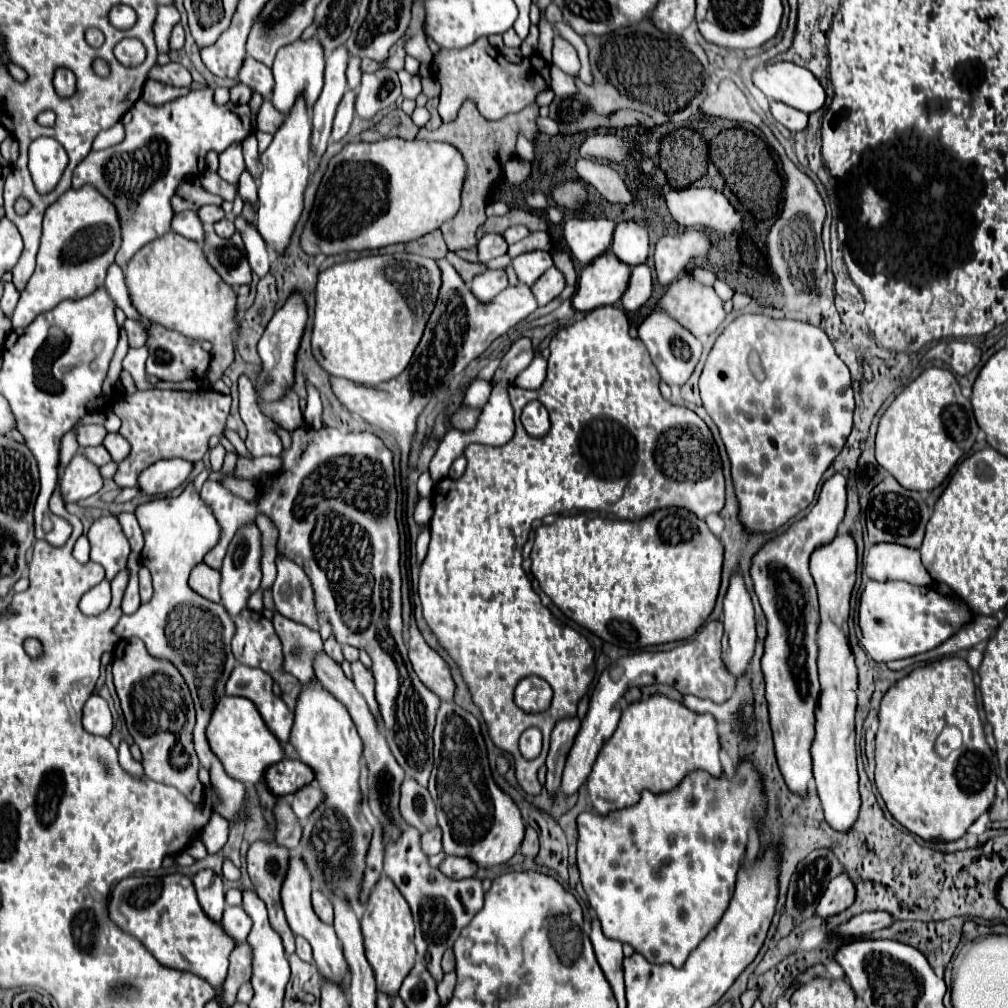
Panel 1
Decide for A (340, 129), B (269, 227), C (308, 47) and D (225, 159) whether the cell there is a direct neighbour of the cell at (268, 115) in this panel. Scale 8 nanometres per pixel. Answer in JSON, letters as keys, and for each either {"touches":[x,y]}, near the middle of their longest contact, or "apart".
{"A":"apart","B":{"touches":[280,125]},"C":{"touches":[276,107]},"D":"apart"}

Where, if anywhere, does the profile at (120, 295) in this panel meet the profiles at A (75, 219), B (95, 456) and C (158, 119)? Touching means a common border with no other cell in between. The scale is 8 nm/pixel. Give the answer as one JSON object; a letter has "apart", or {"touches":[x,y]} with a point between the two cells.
{"A":{"touches":[106,273]},"B":"apart","C":{"touches":[118,266]}}

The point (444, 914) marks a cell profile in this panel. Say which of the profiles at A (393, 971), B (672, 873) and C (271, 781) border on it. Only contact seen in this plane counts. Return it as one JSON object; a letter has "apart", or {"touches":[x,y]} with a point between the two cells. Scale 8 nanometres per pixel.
{"A":{"touches":[407,907]},"B":"apart","C":"apart"}

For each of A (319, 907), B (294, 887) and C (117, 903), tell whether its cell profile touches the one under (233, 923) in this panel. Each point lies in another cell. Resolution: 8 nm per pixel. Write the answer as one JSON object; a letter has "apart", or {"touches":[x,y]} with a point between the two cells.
{"A":"apart","B":"apart","C":{"touches":[228,935]}}

